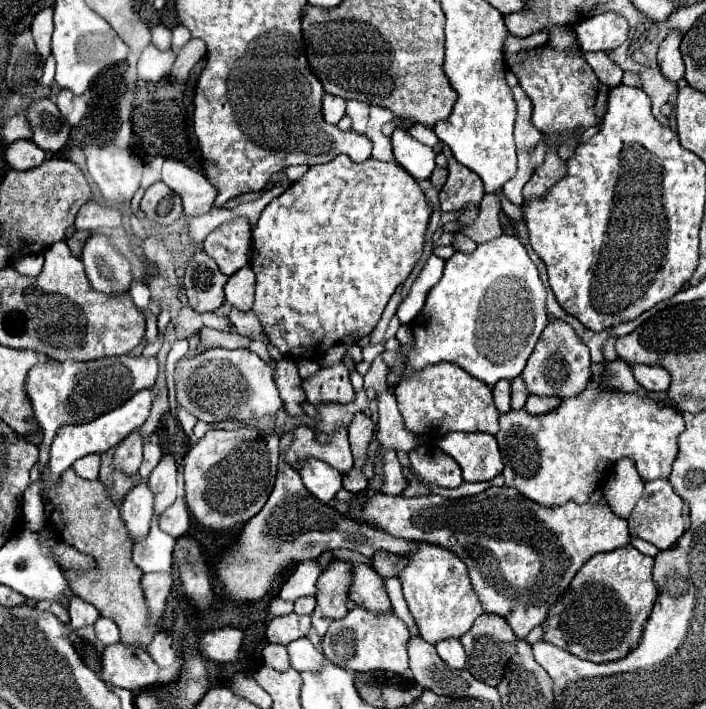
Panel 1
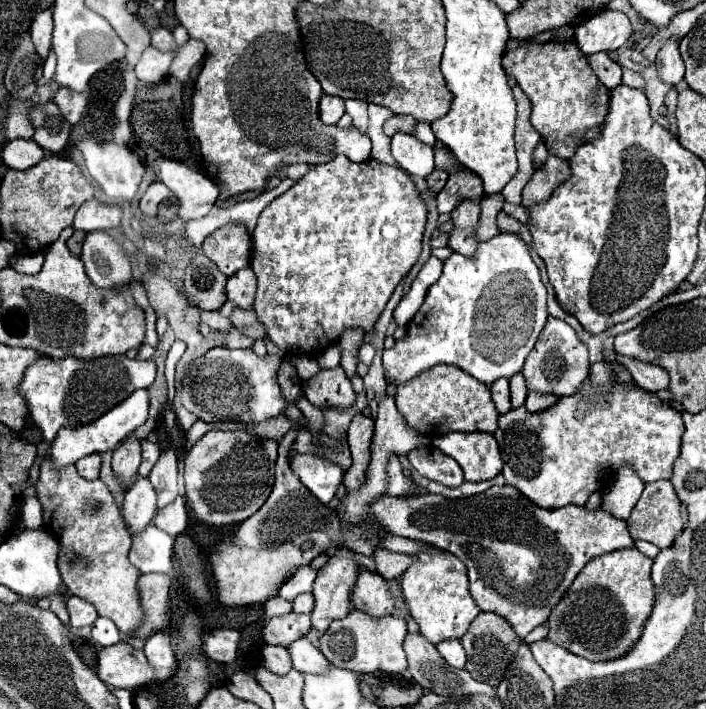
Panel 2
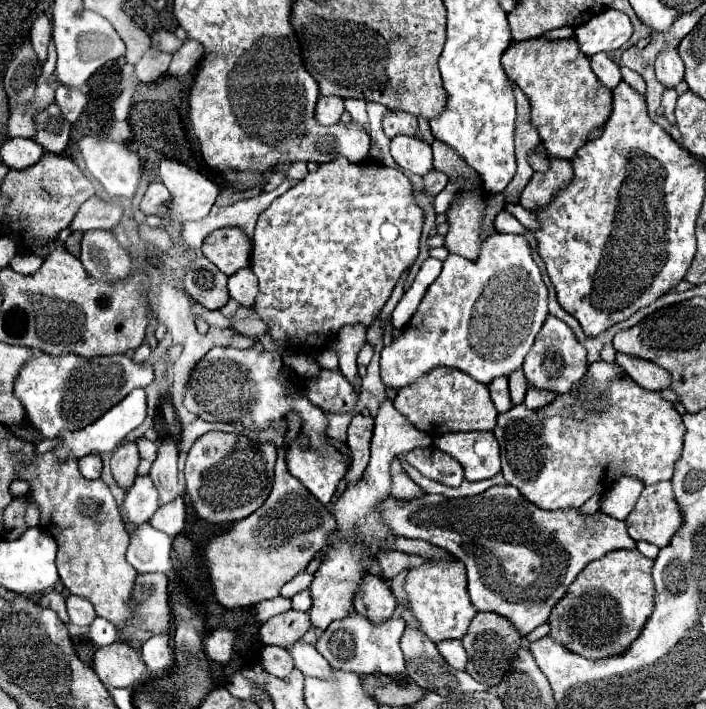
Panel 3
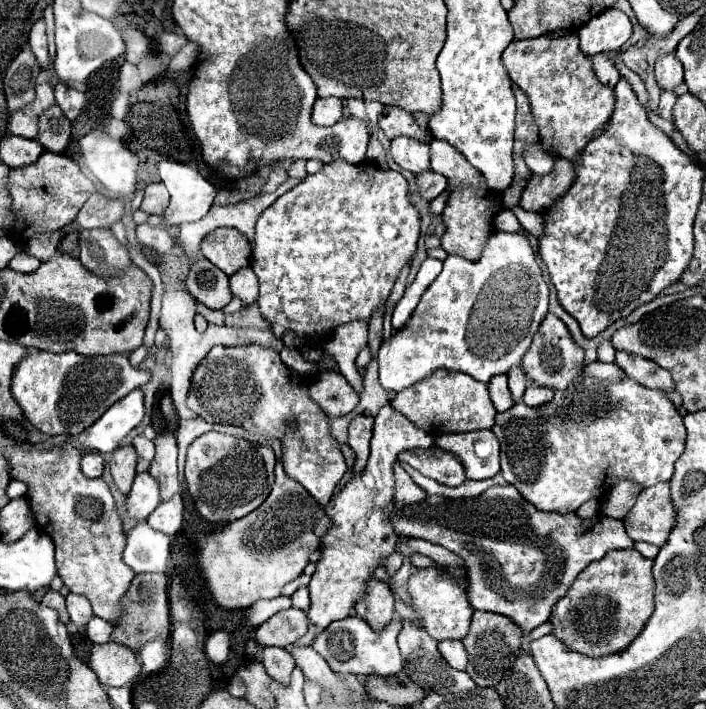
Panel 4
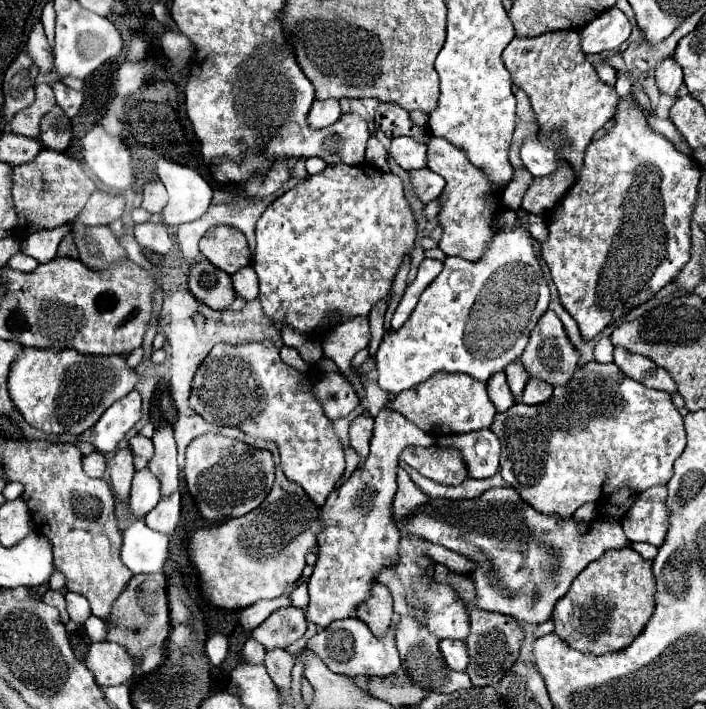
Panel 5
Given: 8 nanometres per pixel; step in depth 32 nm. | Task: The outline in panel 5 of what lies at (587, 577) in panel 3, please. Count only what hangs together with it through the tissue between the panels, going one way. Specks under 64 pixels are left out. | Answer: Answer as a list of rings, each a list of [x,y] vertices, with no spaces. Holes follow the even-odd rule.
[[[634,548],[608,550],[576,576],[566,596],[554,606],[554,634],[574,650],[596,656],[624,650],[650,620],[654,612],[654,592],[652,560],[642,558]]]

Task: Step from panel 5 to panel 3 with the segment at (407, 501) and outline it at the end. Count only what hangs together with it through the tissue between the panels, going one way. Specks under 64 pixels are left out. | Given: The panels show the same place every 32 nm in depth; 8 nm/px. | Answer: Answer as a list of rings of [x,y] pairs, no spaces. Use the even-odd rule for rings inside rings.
[[[398,458],[392,460],[390,474],[392,474],[392,496],[396,496],[396,500],[412,500],[412,496],[424,496],[424,492],[402,470]]]

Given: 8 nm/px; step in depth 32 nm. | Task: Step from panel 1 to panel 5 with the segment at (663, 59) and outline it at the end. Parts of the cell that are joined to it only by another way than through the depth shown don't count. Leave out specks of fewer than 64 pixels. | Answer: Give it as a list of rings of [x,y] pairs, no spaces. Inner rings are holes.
[[[672,56],[660,60],[660,64],[656,66],[656,84],[662,94],[670,96],[676,96],[678,88],[682,86],[682,68]]]

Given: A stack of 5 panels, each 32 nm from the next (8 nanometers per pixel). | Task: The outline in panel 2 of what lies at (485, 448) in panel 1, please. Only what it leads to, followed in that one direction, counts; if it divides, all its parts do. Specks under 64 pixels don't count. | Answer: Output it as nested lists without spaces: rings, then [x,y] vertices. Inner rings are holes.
[[[448,432],[438,440],[440,440],[440,450],[452,456],[464,470],[464,480],[482,482],[502,472],[500,448],[492,434]]]

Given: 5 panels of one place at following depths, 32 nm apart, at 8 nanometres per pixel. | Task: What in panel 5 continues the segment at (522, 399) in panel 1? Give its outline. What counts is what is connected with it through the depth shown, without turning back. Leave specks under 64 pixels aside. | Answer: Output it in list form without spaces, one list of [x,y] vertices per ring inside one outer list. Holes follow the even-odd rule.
[[[514,364],[512,368],[508,368],[506,376],[508,376],[508,386],[510,386],[512,394],[516,396],[516,402],[520,402],[520,396],[524,392],[526,382],[528,382],[528,374],[524,372],[524,366],[522,364]]]

